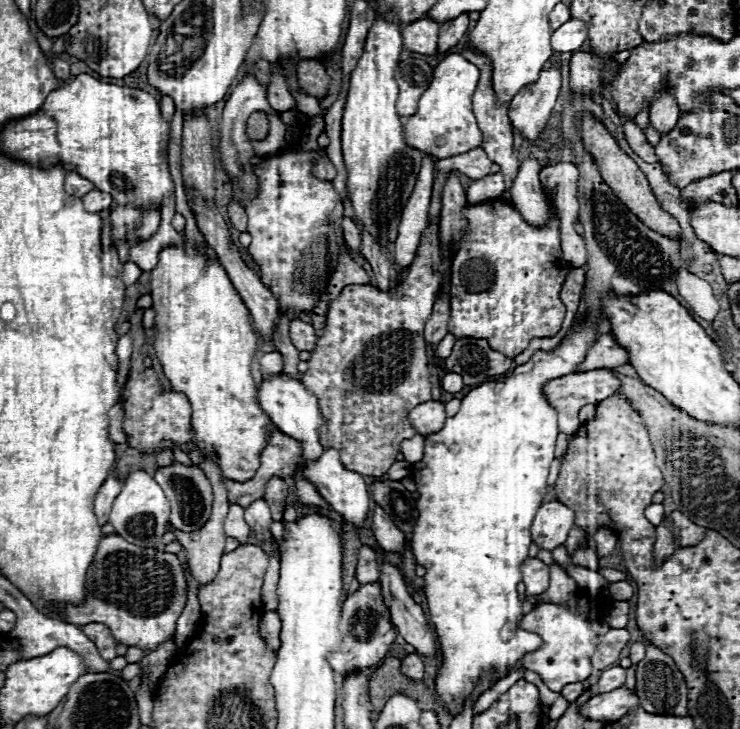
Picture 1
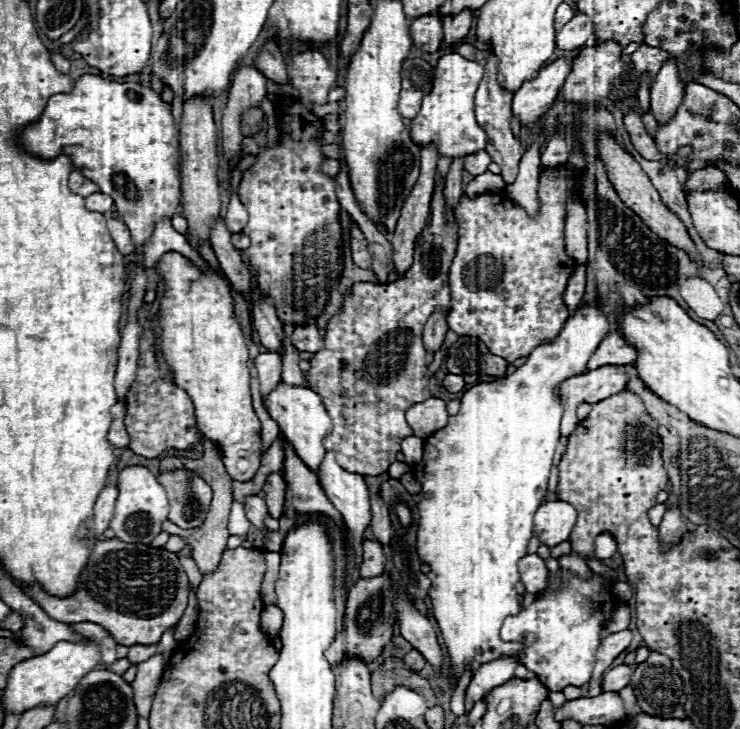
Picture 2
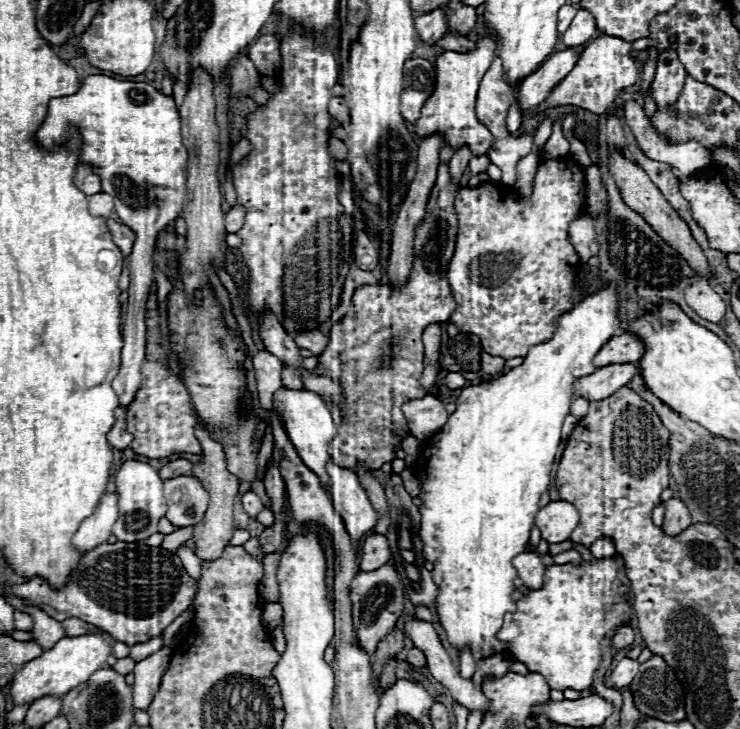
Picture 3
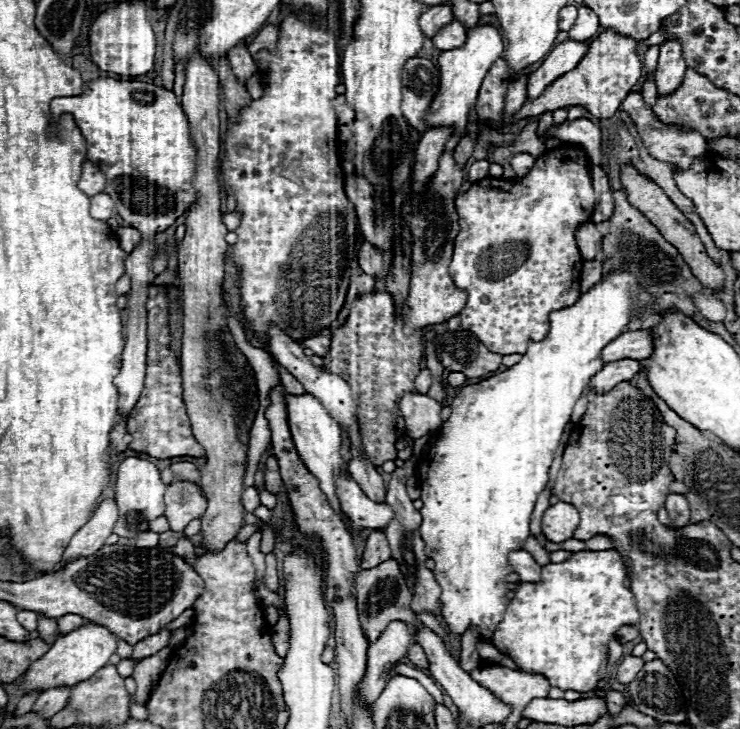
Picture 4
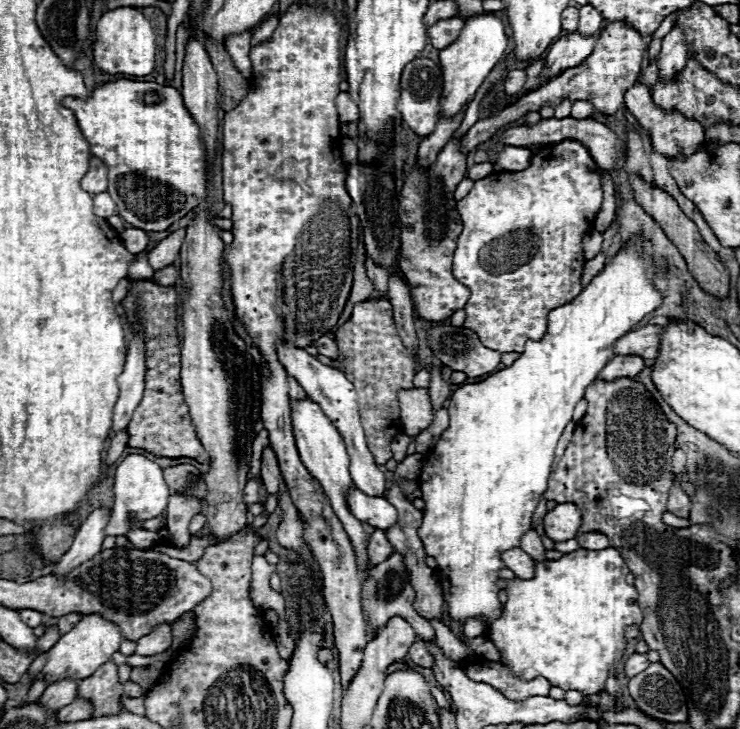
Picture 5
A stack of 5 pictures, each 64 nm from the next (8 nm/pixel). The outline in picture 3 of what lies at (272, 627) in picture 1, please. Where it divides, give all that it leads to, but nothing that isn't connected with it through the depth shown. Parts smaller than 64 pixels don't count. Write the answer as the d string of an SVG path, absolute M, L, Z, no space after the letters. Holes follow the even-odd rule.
M266 603L263 606L262 622L271 632L283 620L283 609L279 603Z

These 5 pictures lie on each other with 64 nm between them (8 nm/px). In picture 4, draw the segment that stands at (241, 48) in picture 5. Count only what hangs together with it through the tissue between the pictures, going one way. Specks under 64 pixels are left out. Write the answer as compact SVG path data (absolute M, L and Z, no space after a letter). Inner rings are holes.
M240 42L234 48L230 48L228 50L228 60L230 60L230 66L232 66L232 70L234 70L234 74L238 76L240 82L246 82L250 76L256 74L256 66L254 66L254 60L248 52L246 42Z

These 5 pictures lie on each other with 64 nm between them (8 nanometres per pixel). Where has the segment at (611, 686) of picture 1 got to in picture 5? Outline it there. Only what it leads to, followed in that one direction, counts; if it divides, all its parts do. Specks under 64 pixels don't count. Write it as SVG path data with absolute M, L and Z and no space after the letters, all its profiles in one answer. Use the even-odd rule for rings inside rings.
M632 654L628 660L626 660L626 666L624 666L624 672L628 678L632 678L634 674L640 674L642 670L646 670L650 666L648 662L648 654Z

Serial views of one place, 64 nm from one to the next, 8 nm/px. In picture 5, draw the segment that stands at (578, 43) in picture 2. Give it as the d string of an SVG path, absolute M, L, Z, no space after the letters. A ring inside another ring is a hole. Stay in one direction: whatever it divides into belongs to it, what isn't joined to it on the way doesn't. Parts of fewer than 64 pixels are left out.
M586 4L586 6L580 8L580 24L578 24L580 34L596 34L596 32L600 32L602 22L604 22L604 18L594 6Z

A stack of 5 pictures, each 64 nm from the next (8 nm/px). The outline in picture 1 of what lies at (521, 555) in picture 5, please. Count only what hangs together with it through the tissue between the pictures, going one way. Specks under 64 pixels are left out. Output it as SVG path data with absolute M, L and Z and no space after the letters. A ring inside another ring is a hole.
M526 558L522 564L522 580L526 584L526 596L542 594L548 588L548 566L538 558Z

